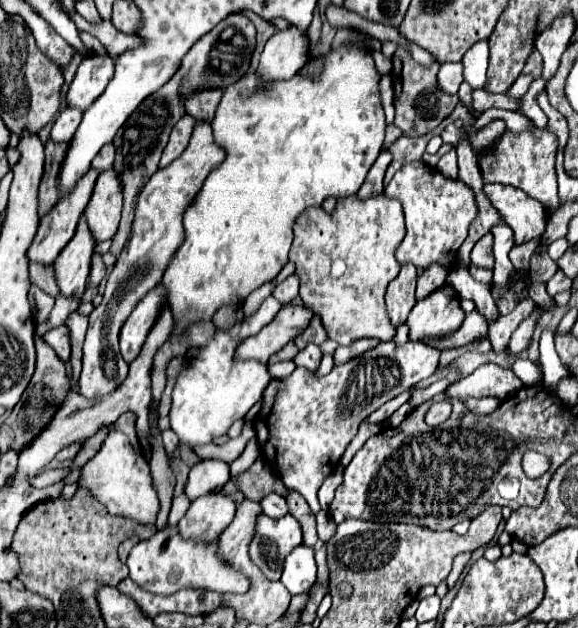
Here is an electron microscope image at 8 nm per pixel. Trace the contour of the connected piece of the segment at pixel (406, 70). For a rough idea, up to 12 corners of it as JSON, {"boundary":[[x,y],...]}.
{"boundary":[[393,55],[395,125],[409,137],[435,129],[457,105],[437,87],[439,65]]}

